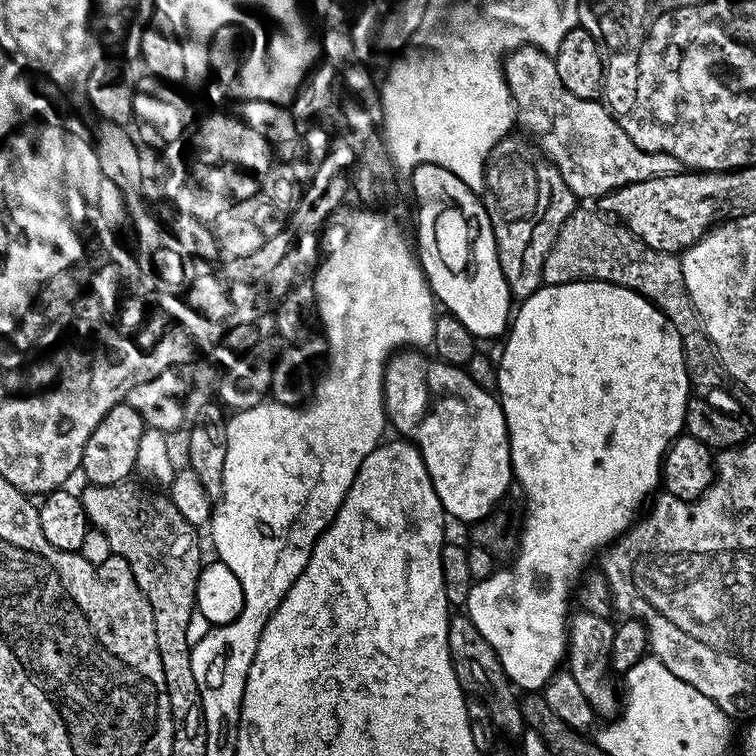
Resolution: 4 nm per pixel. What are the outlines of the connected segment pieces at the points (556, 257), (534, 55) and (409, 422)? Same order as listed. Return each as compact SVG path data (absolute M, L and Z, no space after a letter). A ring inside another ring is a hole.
M577 207L570 218L566 218L562 230L558 230L558 238L554 238L550 254L546 254L543 283L569 284L579 280L597 280L617 284L645 296L671 322L674 330L678 330L689 385L695 391L697 388L700 391L697 393L703 394L716 407L731 409L732 396L724 392L730 388L730 381L716 359L716 351L708 341L708 335L700 326L700 316L688 297L679 259L673 253L659 252L646 246L623 224L613 222L607 215L596 210L587 212L584 208L587 207Z
M525 46L509 52L504 57L504 77L516 103L516 124L525 128L523 131L535 141L544 159L556 167L562 182L566 182L568 189L581 201L591 196L607 196L609 192L627 184L646 182L655 176L668 176L681 171L682 165L674 157L663 156L660 152L644 152L634 146L626 130L622 130L616 117L600 100L587 100L570 94L570 90L562 86L562 78L558 78L555 59L542 49Z
M401 350L388 361L388 366L384 370L384 411L389 425L397 428L399 435L403 439L416 445L420 451L422 462L430 474L430 482L434 486L434 494L438 494L438 502L442 502L445 513L456 520L468 520L475 522L484 519L497 504L505 499L508 487L513 487L514 477L512 474L512 455L510 454L510 442L508 441L508 427L504 411L500 405L499 399L493 393L482 390L482 386L474 386L474 382L468 377L467 371L463 367L446 364L439 358L433 358L431 355L423 356L425 353L420 350Z

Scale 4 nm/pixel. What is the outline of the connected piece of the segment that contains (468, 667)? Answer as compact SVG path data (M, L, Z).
M456 614L449 619L448 649L460 687L467 695L481 701L497 731L501 733L503 731L516 738L521 737L526 730L526 725L521 716L519 697L515 696L517 695L515 687L505 674L494 646L490 646L490 642L482 638L478 626L474 626L474 622L467 614Z

